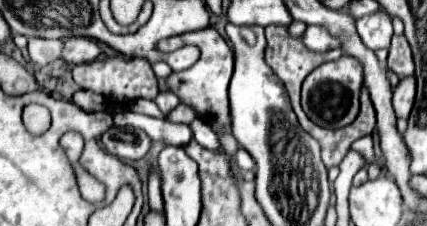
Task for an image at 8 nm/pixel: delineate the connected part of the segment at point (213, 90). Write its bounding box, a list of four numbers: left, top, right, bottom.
[160,28,236,156]

